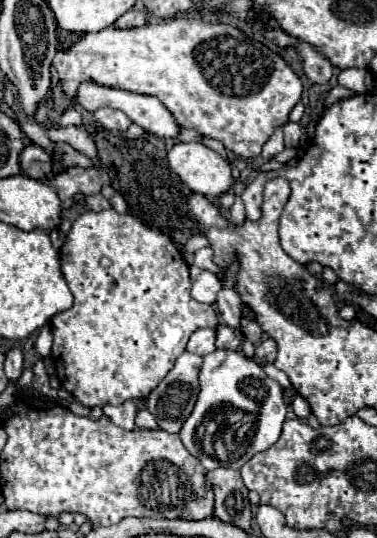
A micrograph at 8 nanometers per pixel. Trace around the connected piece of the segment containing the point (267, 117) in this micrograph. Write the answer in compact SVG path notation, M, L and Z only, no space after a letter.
M181 16L181 18L167 18L159 24L145 24L141 28L127 28L127 30L121 30L121 28L115 28L115 26L109 26L101 32L91 32L91 34L85 34L77 44L71 46L71 50L65 50L65 52L57 52L55 54L55 70L59 74L59 82L61 82L61 88L63 92L73 98L75 92L77 92L77 86L83 82L83 80L93 80L93 82L99 82L103 86L111 86L111 88L121 88L121 90L129 90L129 92L137 92L137 94L149 94L149 96L155 96L159 98L167 110L173 114L175 122L179 124L179 128L189 128L189 130L197 130L199 134L203 136L209 136L209 138L215 138L219 140L231 154L239 156L239 158L257 158L261 154L261 148L263 144L273 136L273 132L283 126L287 120L289 120L289 112L293 110L293 106L301 100L301 92L303 92L303 84L299 80L299 76L291 70L291 66L275 52L271 52L265 44L261 42L255 42L251 40L245 32L241 32L239 28L235 26L229 26L229 24L221 24L221 22L205 22L203 18L187 18L187 16Z

